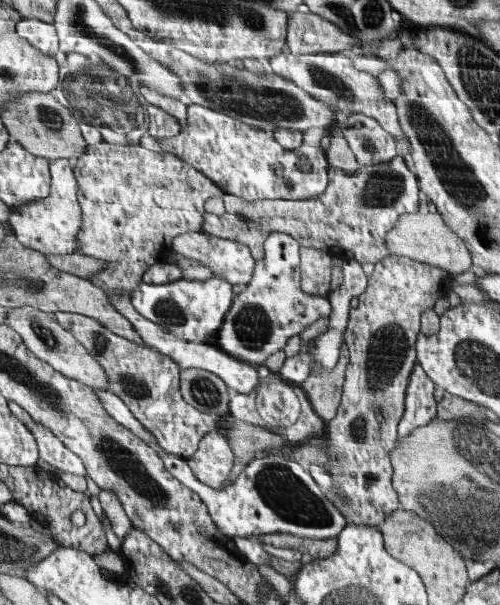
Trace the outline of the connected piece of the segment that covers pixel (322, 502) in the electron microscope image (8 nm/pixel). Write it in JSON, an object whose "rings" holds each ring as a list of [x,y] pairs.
{"rings":[[[94,388],[98,397],[102,399],[102,405],[109,410],[114,419],[122,422],[138,437],[153,446],[160,454],[165,465],[184,485],[193,489],[209,506],[209,513],[218,523],[218,529],[230,538],[255,538],[258,535],[270,535],[270,533],[290,533],[314,540],[327,540],[338,537],[348,525],[342,511],[330,501],[330,497],[322,493],[318,483],[312,479],[312,475],[300,463],[282,454],[261,455],[248,463],[248,467],[230,485],[220,489],[206,485],[200,481],[187,459],[174,453],[164,451],[158,445],[157,435],[152,435],[150,429],[146,429],[130,407],[110,390]]]}

